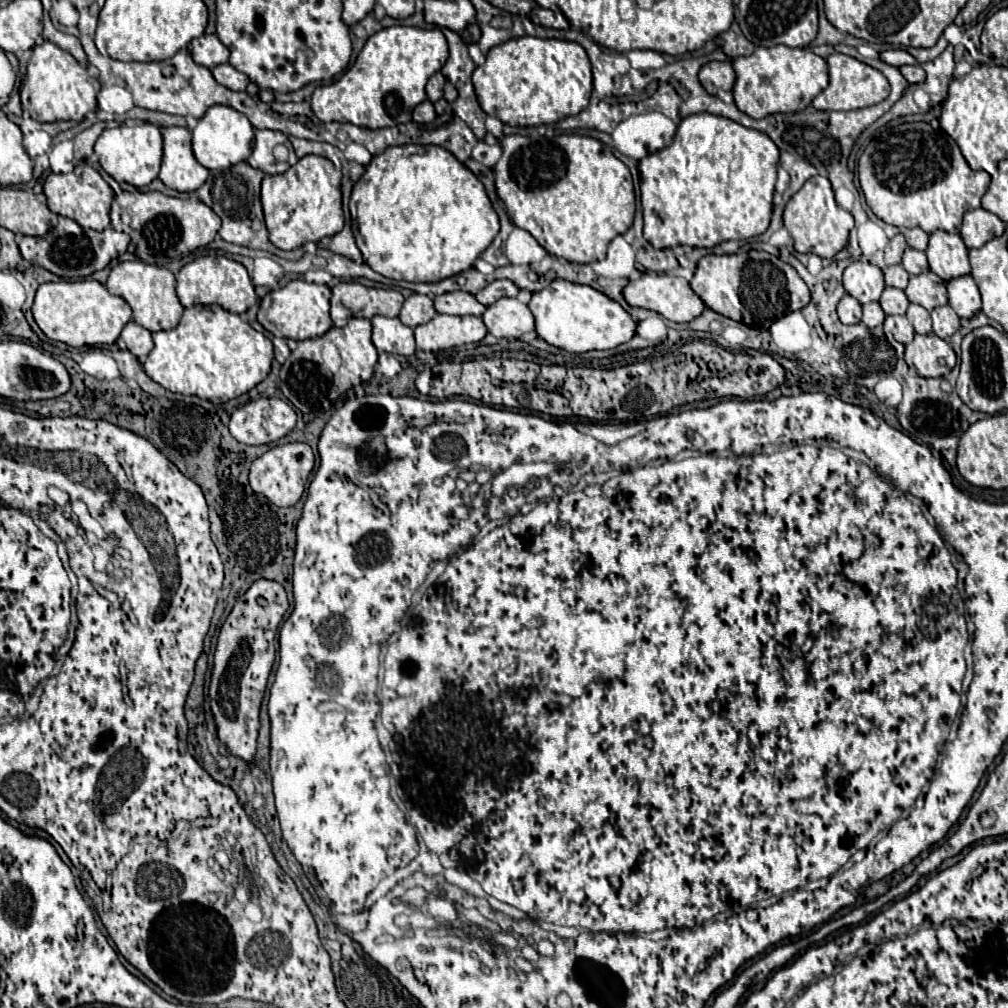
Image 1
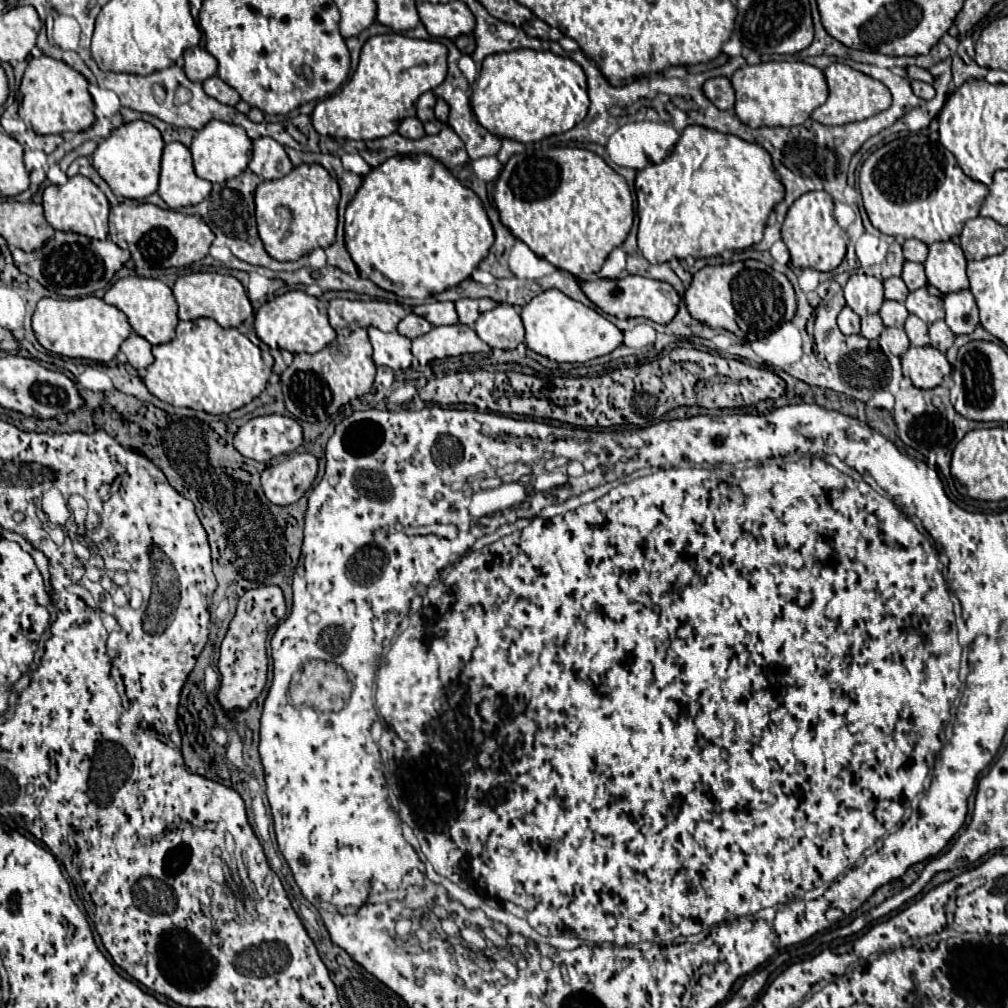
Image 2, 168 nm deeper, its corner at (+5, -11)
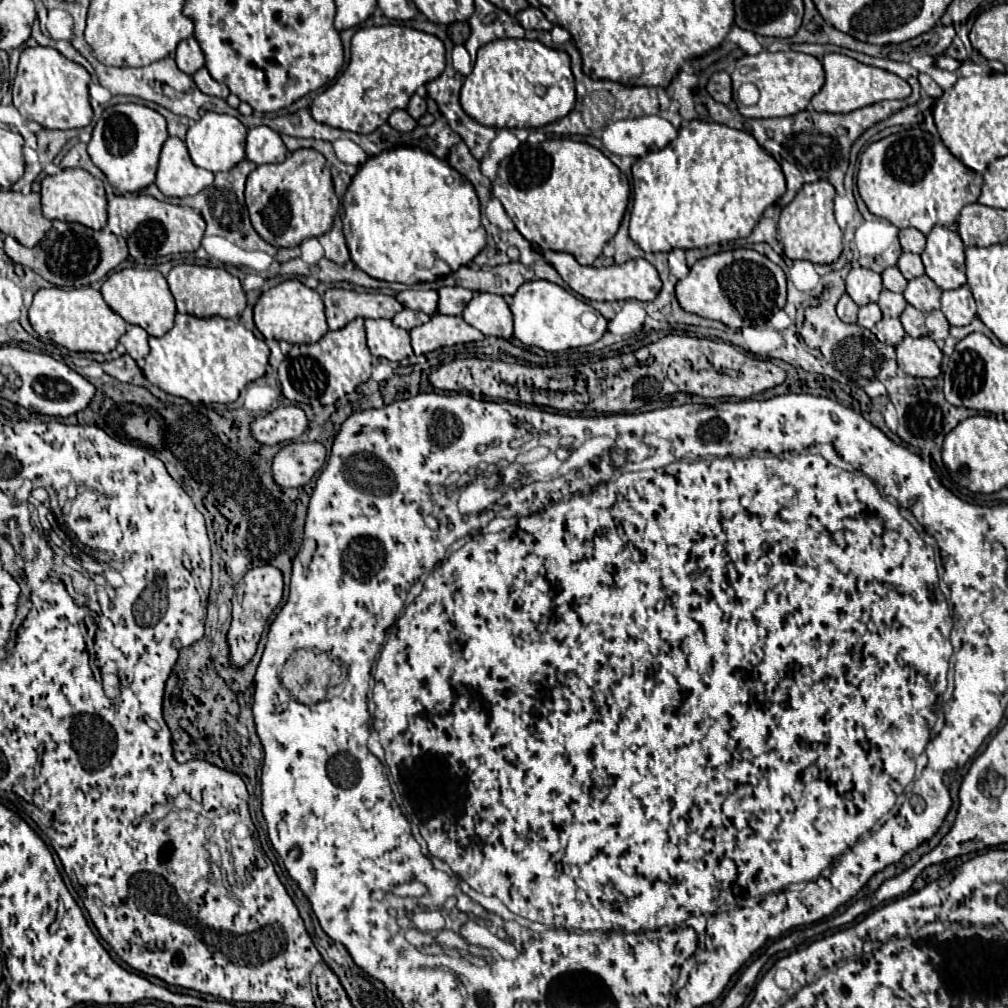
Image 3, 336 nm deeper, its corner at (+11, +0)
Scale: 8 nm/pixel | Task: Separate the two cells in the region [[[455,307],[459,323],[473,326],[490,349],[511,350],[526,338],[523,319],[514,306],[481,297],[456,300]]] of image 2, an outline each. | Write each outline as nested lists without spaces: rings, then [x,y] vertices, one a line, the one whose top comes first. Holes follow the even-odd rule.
[[[488,297],[478,299],[464,298],[456,300],[455,307],[459,315],[459,323],[473,326],[482,312],[492,310],[498,305],[495,300]]]
[[[498,304],[492,310],[482,312],[473,327],[477,336],[490,346],[490,349],[511,350],[526,338],[523,319],[514,306]]]

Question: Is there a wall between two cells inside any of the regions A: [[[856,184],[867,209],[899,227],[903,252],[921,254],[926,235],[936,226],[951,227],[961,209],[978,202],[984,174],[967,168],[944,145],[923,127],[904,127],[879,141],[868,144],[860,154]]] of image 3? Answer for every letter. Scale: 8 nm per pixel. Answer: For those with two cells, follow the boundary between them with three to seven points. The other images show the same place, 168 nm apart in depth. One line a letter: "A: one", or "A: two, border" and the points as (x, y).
A: two, border (899, 230), (907, 226), (914, 226), (925, 236)

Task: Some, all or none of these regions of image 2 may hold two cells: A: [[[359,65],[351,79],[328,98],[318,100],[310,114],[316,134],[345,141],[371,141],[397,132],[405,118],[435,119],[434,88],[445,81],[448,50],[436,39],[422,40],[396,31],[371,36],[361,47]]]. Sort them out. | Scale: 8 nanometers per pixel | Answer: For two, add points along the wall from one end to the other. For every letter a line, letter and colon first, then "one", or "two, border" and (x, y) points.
A: two, border (433, 91), (425, 91), (418, 98), (415, 104), (416, 116)

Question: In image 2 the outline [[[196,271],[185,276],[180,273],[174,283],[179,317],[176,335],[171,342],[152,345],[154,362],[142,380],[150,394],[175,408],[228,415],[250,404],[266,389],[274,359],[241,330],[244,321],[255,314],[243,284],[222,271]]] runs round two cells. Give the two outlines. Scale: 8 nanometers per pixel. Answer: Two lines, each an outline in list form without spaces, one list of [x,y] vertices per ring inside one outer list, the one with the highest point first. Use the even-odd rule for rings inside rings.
[[[196,269],[195,274],[179,274],[172,292],[178,305],[179,321],[207,317],[215,320],[222,328],[241,328],[244,321],[254,315],[246,288],[235,276],[222,271],[203,272]]]
[[[207,317],[179,321],[175,338],[171,342],[152,345],[154,362],[146,368],[147,374],[142,379],[145,387],[158,400],[172,404],[175,408],[190,408],[214,416],[228,415],[241,409],[266,389],[274,365],[269,351],[253,344],[245,334],[241,328],[222,328],[215,320]]]

